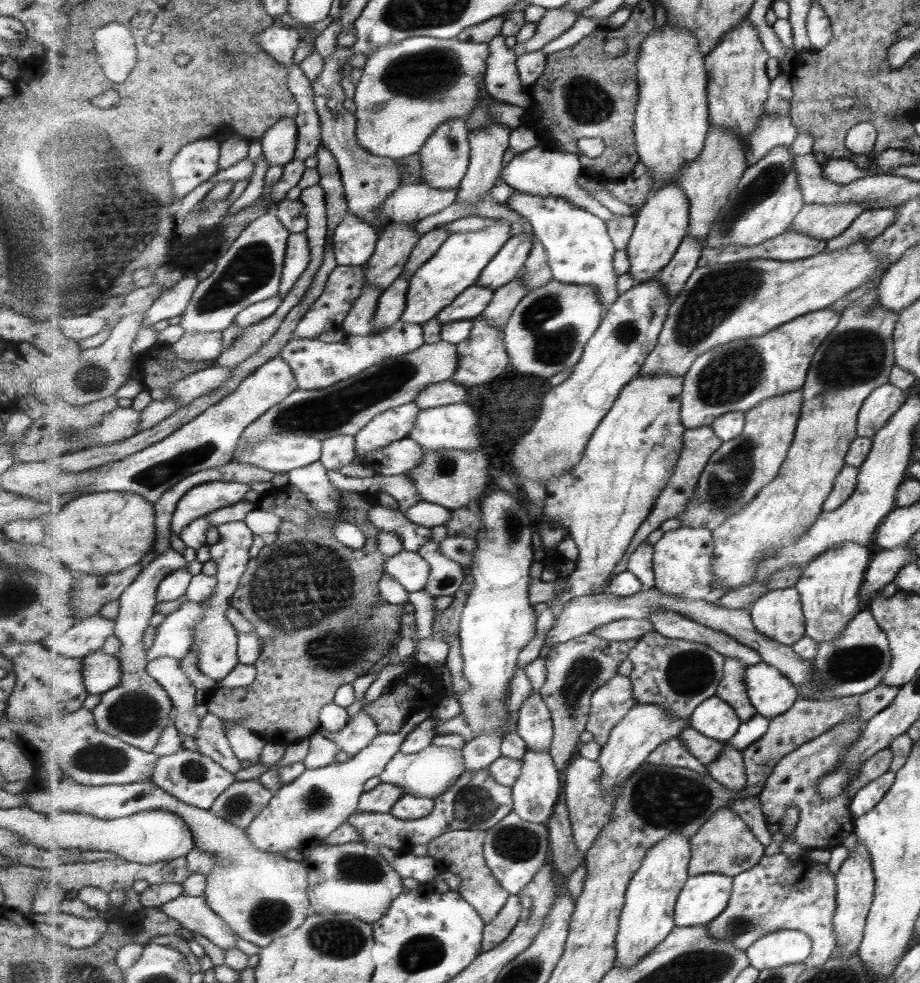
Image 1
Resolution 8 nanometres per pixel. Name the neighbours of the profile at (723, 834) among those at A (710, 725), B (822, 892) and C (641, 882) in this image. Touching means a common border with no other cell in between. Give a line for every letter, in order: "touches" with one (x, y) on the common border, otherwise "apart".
A: apart
B: touches (750, 868)
C: touches (690, 857)

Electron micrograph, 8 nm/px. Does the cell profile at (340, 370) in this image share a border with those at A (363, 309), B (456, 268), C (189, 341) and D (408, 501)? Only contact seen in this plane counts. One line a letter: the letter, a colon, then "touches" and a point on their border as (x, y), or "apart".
A: touches (359, 334)
B: touches (410, 322)
C: apart
D: apart

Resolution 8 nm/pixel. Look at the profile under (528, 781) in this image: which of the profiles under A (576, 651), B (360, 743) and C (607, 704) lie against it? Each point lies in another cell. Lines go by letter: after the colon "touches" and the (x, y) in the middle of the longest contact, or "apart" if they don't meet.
A: touches (557, 768)
B: apart
C: apart

